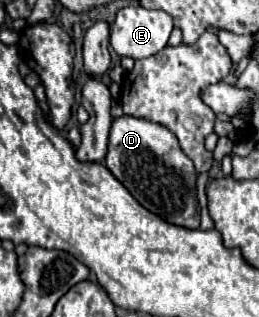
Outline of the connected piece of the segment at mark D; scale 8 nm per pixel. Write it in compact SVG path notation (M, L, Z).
M127 114L115 118L109 132L109 152L105 164L141 206L171 224L199 228L199 206L195 190L197 172L191 158L183 154L175 134L171 134L167 126Z

